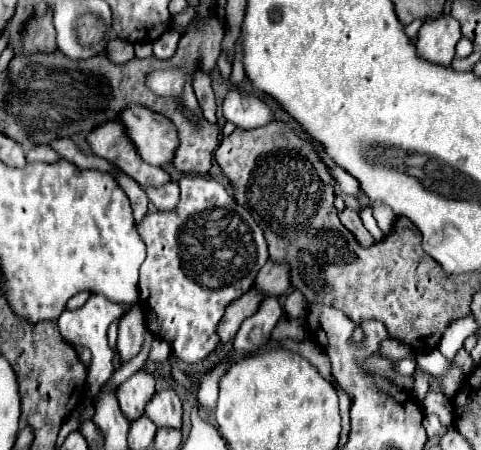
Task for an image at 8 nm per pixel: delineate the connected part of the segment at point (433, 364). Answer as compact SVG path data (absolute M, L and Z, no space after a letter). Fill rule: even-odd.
M431 351L431 353L427 353L427 355L417 355L417 365L419 365L423 371L431 373L431 375L443 375L445 369L449 367L447 359L445 359L439 351Z

